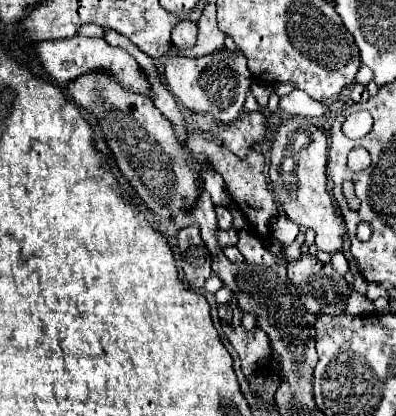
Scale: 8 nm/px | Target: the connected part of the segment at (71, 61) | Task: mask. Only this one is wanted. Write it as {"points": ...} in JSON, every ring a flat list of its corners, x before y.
{"points":[[76,35,76,37,70,37,70,39,40,41,36,45,36,53,38,53,40,65,58,83,70,83,80,75,100,71,100,73,106,73,108,77,112,77,114,81,118,81,126,91,140,93,140,95,154,99,154,91,152,91,152,83,150,83,148,73,136,63,136,59,128,51,108,45,104,39,90,39,90,37]]}

